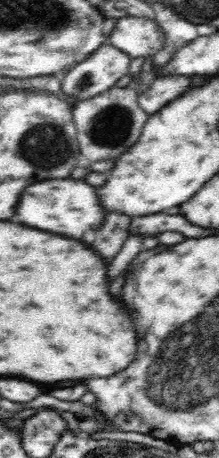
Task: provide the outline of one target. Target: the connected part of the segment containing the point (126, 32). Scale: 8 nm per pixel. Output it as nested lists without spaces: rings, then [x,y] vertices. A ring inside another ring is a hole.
[[[118,18],[110,34],[110,44],[132,59],[153,57],[159,49],[166,47],[167,35],[155,18]]]

